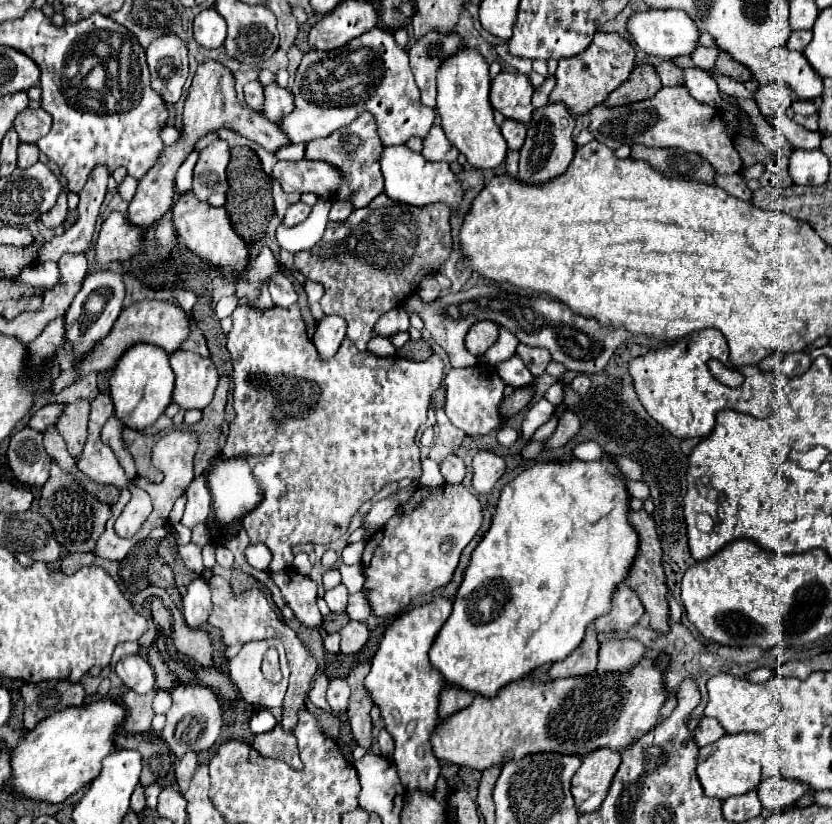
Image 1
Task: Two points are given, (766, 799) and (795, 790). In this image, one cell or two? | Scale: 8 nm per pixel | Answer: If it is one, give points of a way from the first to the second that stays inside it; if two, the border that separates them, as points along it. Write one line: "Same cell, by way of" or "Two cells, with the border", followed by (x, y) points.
Same cell, by way of (768, 799)

